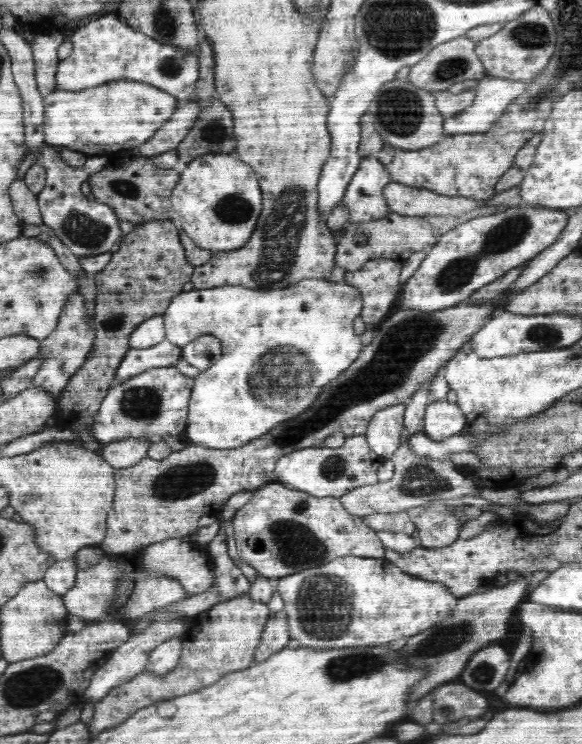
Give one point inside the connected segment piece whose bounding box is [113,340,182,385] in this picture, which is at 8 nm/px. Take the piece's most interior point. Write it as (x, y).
(165, 354)

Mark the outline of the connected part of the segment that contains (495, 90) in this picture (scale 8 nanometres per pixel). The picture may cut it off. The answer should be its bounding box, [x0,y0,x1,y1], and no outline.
[444,78,528,135]

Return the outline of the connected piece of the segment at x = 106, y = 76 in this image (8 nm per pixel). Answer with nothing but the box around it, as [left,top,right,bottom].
[56,12,199,102]

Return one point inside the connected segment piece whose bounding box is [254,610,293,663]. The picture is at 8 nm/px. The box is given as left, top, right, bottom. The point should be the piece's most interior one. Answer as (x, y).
(276, 636)

